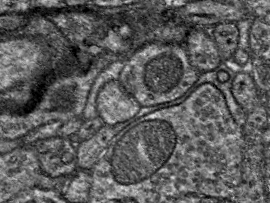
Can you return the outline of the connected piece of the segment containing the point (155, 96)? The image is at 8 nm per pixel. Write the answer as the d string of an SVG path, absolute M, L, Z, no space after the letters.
M150 42L128 55L119 82L141 106L152 106L183 96L199 75L200 72L190 64L184 44Z

